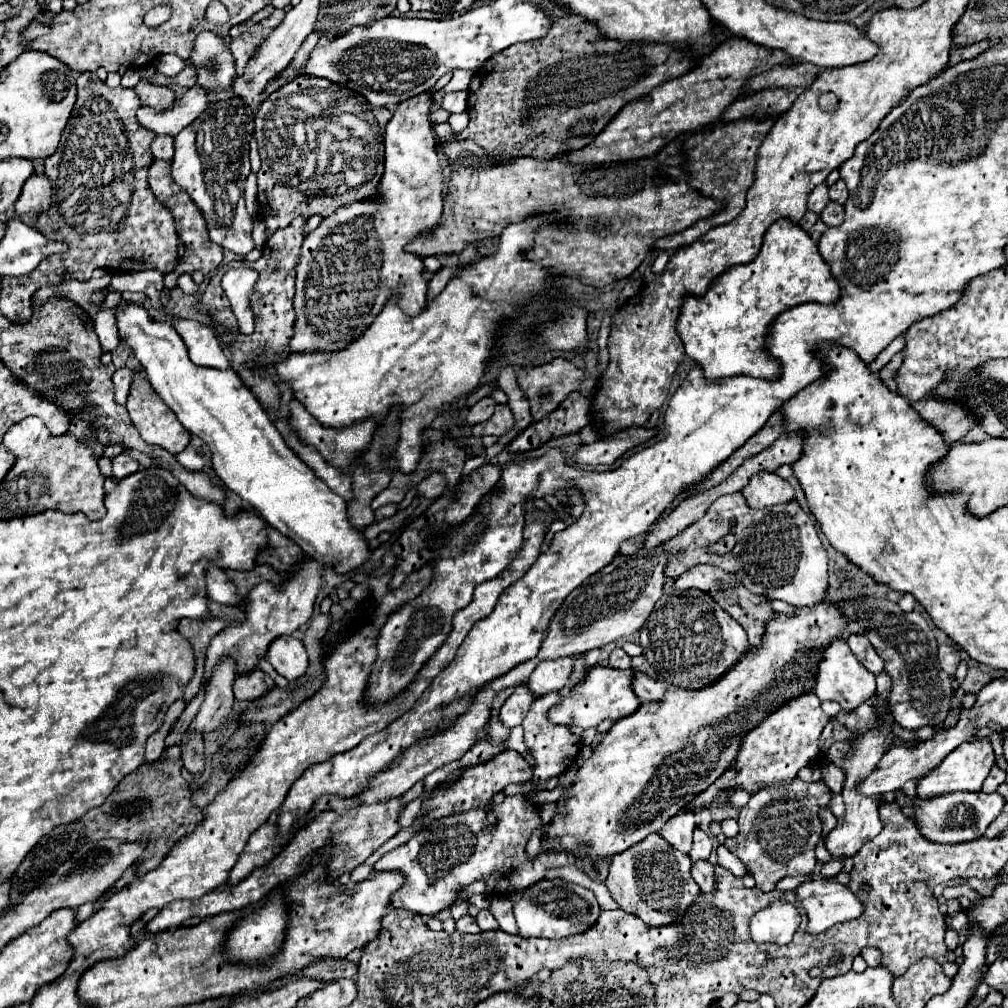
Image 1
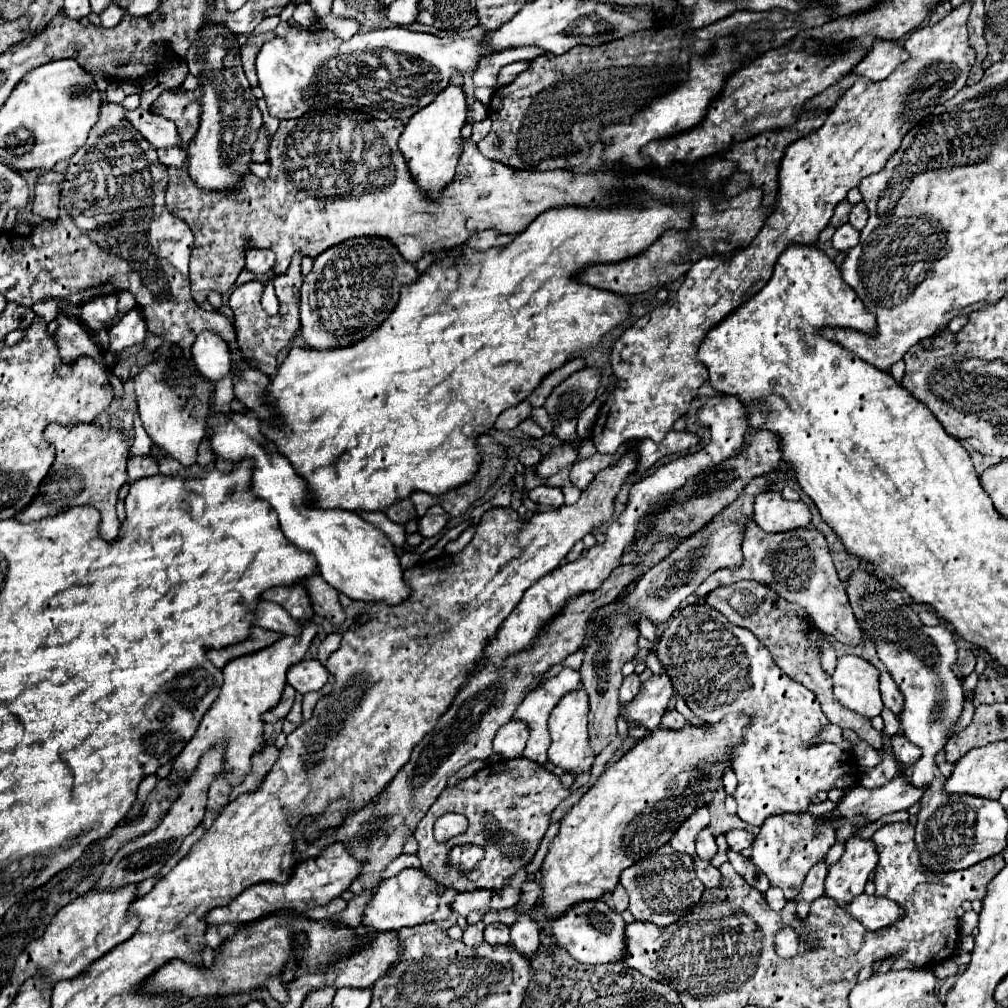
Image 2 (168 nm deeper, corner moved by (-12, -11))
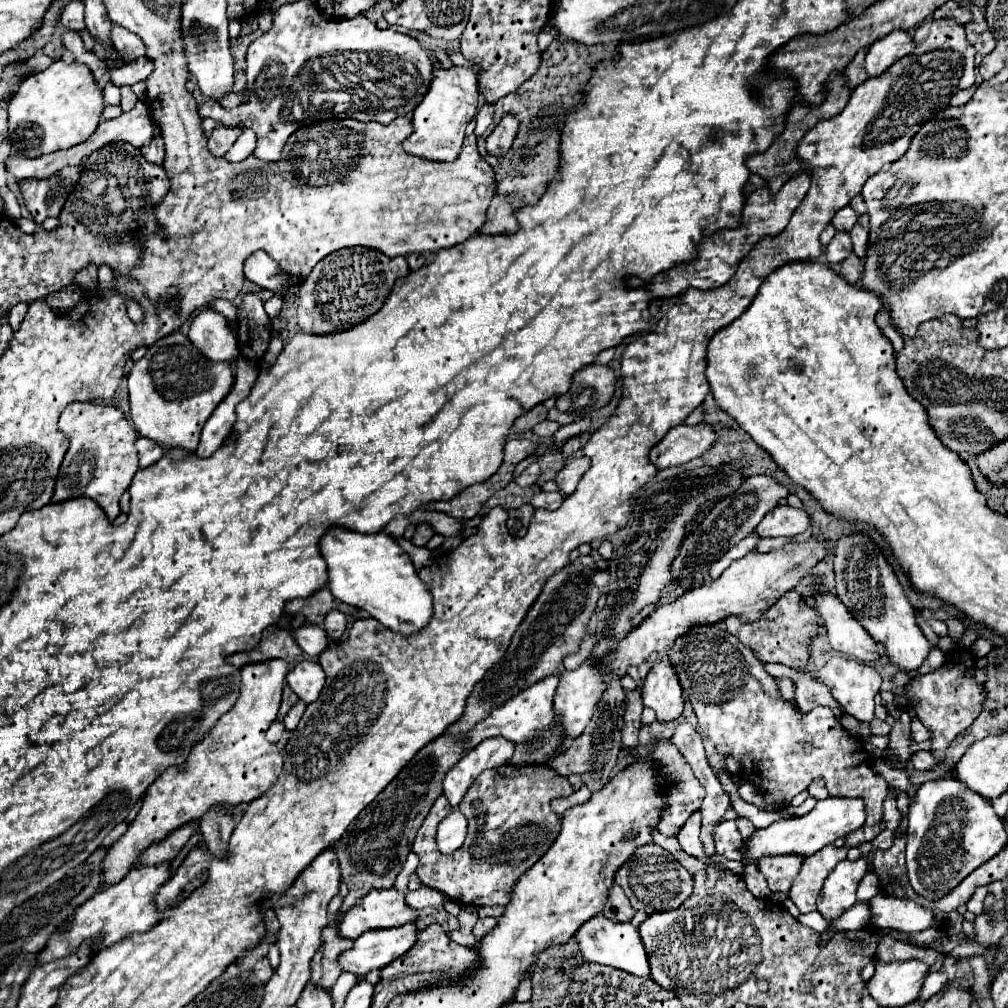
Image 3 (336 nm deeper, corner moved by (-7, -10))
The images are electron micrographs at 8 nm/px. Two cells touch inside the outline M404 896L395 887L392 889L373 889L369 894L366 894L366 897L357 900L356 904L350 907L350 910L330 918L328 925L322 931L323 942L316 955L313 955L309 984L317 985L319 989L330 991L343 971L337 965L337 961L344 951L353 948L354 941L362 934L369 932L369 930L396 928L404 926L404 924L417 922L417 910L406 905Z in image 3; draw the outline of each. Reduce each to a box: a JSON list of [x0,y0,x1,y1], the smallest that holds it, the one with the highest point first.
[[338,889,418,941],[309,916,354,991]]

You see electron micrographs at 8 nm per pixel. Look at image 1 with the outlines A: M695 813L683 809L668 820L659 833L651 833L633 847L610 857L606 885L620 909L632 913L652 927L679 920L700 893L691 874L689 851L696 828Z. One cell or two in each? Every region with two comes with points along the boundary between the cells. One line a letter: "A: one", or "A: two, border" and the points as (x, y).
A: two, border (659, 833), (675, 848), (688, 853)

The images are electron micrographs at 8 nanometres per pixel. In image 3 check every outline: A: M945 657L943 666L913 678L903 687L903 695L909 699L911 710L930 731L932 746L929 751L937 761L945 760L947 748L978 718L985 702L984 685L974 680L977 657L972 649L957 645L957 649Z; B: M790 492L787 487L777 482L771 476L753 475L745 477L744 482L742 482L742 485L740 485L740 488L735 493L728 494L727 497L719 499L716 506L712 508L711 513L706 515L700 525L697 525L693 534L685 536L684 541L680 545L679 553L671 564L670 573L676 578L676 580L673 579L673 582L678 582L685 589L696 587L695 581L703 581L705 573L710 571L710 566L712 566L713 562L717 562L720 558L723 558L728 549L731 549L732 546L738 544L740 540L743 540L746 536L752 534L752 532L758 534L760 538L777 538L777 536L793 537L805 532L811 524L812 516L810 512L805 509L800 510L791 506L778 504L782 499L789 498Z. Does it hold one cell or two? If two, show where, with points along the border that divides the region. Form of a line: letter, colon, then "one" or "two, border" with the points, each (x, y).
A: one
B: two, border (778, 505), (761, 518), (755, 527), (755, 531)

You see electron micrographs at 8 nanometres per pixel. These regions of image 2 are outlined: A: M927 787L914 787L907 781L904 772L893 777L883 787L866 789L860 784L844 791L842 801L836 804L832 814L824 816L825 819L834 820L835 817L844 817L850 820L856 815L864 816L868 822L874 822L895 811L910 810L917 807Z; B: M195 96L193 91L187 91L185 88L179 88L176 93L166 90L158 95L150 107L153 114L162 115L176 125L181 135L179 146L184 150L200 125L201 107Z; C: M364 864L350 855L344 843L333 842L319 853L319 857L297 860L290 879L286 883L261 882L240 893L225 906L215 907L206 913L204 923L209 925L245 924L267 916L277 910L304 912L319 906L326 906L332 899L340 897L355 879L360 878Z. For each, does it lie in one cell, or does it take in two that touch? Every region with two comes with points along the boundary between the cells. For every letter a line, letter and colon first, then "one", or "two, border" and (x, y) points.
A: one
B: one
C: one

